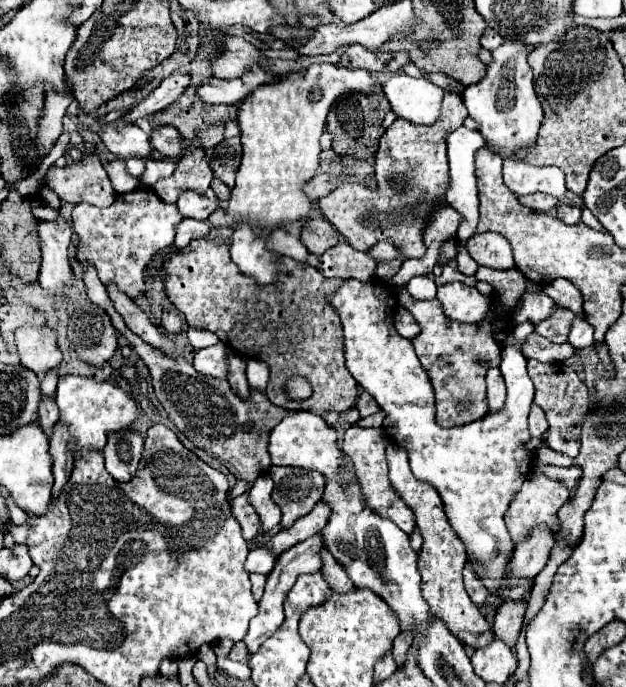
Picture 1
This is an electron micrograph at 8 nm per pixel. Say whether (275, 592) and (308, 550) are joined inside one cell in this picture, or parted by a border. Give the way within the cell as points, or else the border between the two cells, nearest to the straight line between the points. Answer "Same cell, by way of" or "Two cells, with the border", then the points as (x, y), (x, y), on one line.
Same cell, by way of (292, 572)

